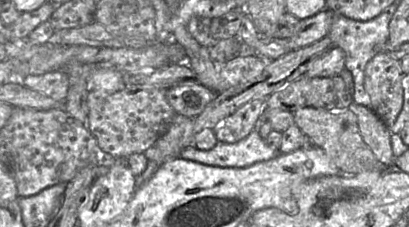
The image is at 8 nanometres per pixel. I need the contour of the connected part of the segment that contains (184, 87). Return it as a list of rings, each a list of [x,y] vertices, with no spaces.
[[[182,82],[165,90],[165,96],[176,114],[189,118],[198,116],[214,99],[216,93],[199,82]]]

